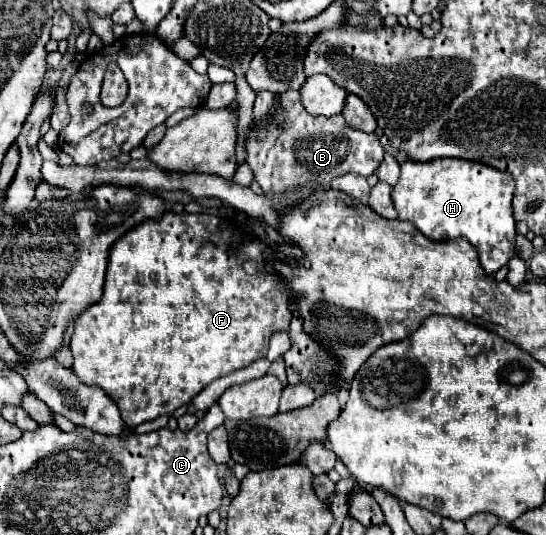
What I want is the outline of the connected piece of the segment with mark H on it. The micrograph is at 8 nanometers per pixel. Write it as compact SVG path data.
M435 159L435 161L405 161L401 165L401 177L393 187L395 209L399 219L411 221L425 237L435 241L465 237L479 253L481 265L487 275L493 275L515 255L515 219L511 211L515 181L509 173L497 171L489 165L467 159Z

